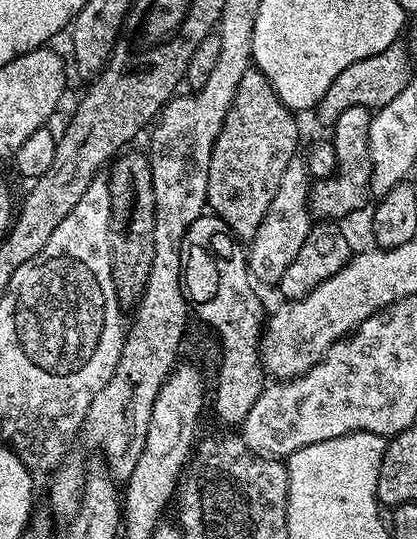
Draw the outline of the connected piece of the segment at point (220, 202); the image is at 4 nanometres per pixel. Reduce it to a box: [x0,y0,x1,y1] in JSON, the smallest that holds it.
[207,67,300,239]

